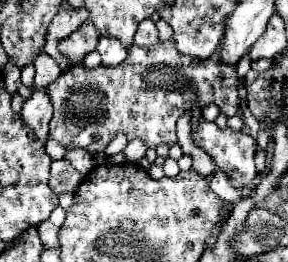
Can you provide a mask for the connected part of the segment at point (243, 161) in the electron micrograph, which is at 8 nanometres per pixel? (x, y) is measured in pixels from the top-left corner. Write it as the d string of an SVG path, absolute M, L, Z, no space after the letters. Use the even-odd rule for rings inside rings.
M200 121L200 127L196 133L192 133L194 143L202 147L218 165L220 171L224 171L236 185L246 185L256 177L254 167L254 149L256 141L242 133L232 129L218 129L216 123Z

